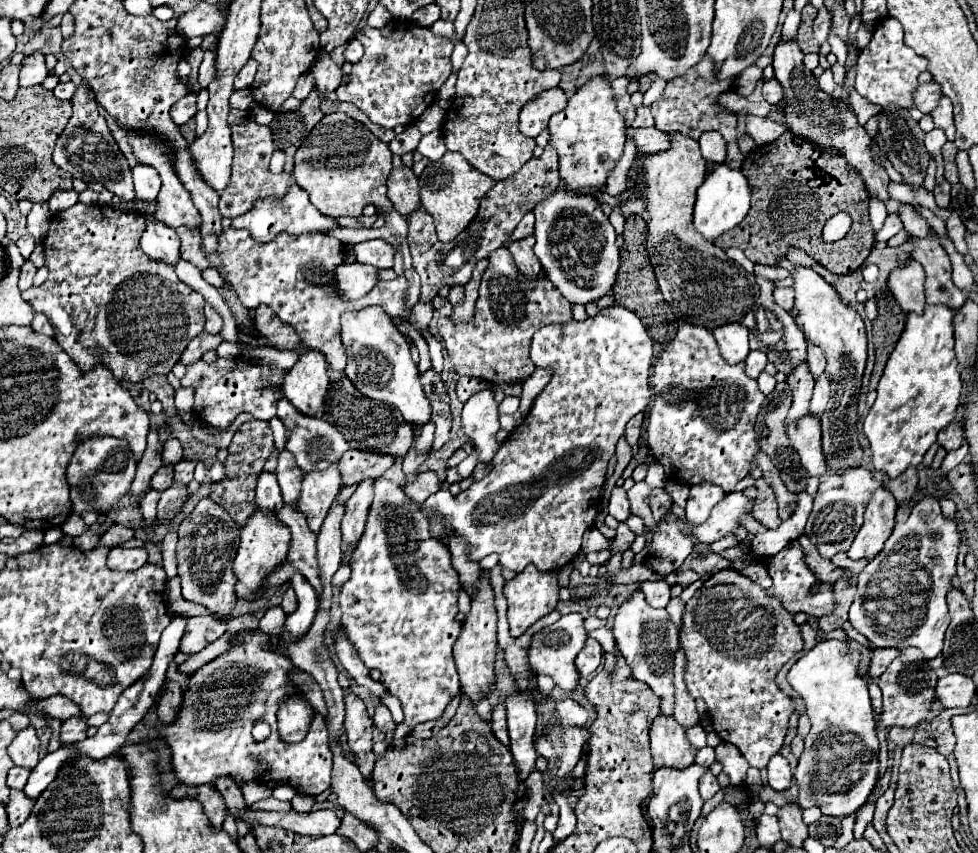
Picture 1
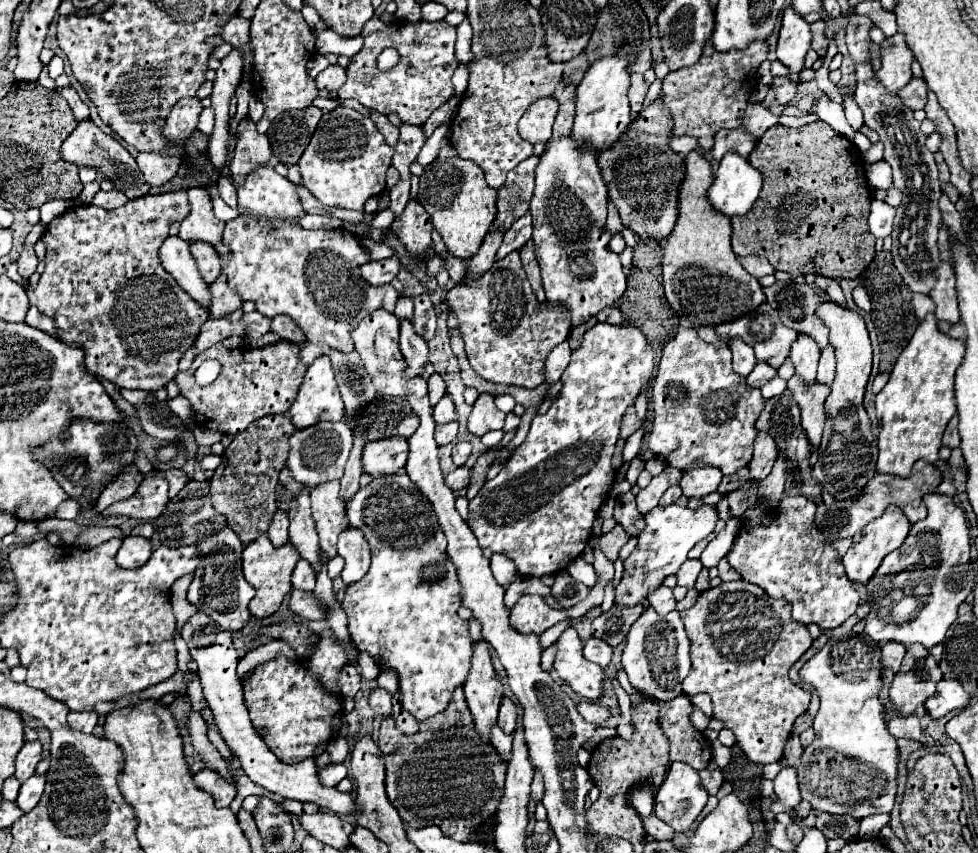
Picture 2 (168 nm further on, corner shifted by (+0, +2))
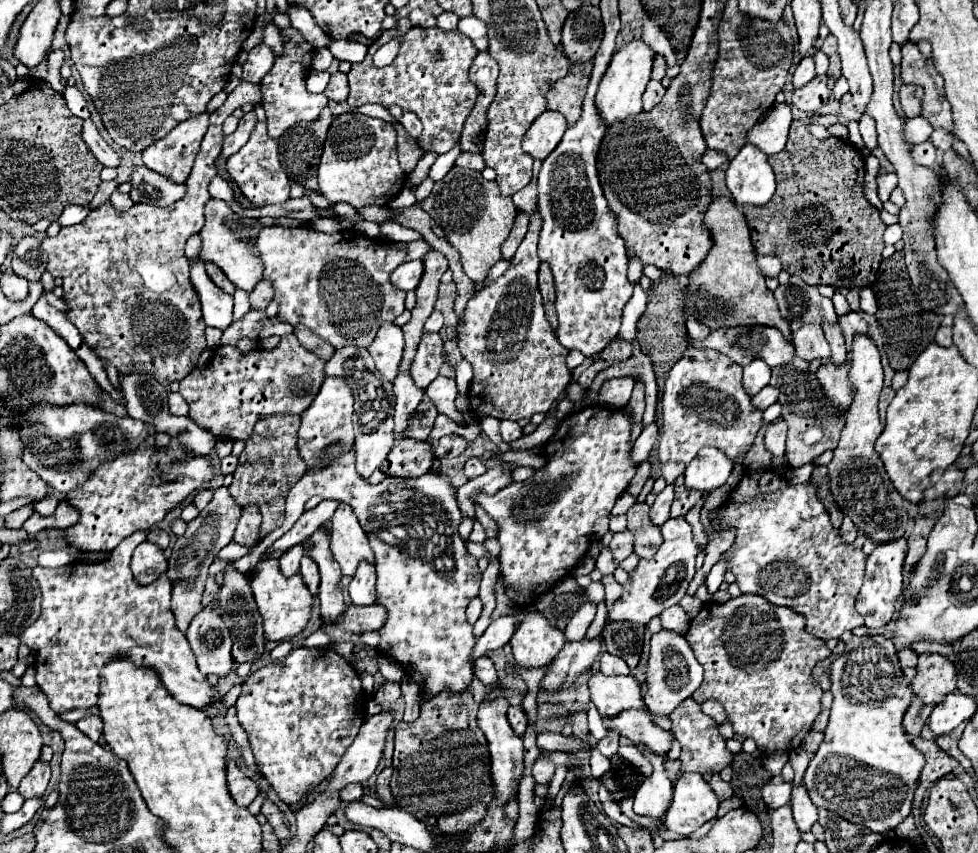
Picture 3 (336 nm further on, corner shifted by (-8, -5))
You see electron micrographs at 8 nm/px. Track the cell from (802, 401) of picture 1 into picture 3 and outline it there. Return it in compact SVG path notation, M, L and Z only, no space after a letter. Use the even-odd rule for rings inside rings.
M817 323L799 327L797 331L793 331L793 345L795 345L795 355L807 361L821 359L821 363L827 363L831 357L829 343L823 337L823 331L821 327L817 327Z

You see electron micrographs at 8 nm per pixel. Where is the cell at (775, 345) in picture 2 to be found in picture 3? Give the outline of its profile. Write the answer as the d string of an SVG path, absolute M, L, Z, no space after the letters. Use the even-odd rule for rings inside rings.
M753 325L753 327L729 327L729 329L717 329L711 331L703 341L693 341L693 347L701 347L701 349L715 349L721 351L723 355L727 355L729 359L733 359L735 363L739 363L741 367L749 365L751 359L763 359L769 367L777 367L783 363L789 363L789 359L793 359L795 355L795 347L791 343L785 343L783 335L773 329L773 327L763 327L763 325Z

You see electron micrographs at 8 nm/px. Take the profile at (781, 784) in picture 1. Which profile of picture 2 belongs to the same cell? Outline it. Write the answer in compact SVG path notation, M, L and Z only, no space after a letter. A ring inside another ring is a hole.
M793 766L781 768L781 772L775 776L773 784L775 784L777 801L771 803L771 812L774 814L785 812L785 810L795 808L799 804L801 796L799 796L799 788L797 788L797 772L795 772Z

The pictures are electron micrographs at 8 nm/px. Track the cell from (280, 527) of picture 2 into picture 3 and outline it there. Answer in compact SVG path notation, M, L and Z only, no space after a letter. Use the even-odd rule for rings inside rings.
M297 545L297 547L291 547L281 559L279 559L279 565L281 565L281 573L285 577L293 577L293 575L299 575L299 561L301 557L305 555L303 547Z

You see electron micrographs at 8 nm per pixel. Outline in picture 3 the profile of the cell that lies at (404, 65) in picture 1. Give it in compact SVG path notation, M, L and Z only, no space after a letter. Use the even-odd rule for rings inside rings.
M411 27L401 41L399 53L391 67L377 69L373 67L375 51L395 37L397 29L385 31L367 51L363 63L351 67L349 75L349 97L347 105L351 109L361 107L365 103L377 103L383 107L399 105L413 111L421 123L423 133L417 139L423 151L433 151L437 155L447 153L453 145L459 143L465 119L469 111L473 111L473 103L477 101L477 87L469 81L469 67L473 57L477 57L477 49L467 35L461 31L441 31L439 27L433 29L419 29Z

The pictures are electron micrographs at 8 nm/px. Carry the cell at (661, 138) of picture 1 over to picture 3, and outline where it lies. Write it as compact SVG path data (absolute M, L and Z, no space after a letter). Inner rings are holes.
M709 149L709 151L703 155L703 163L705 163L705 167L711 169L711 171L717 169L717 167L721 167L725 161L729 161L729 159L727 159L727 155L721 153L721 151L711 151L711 149Z

